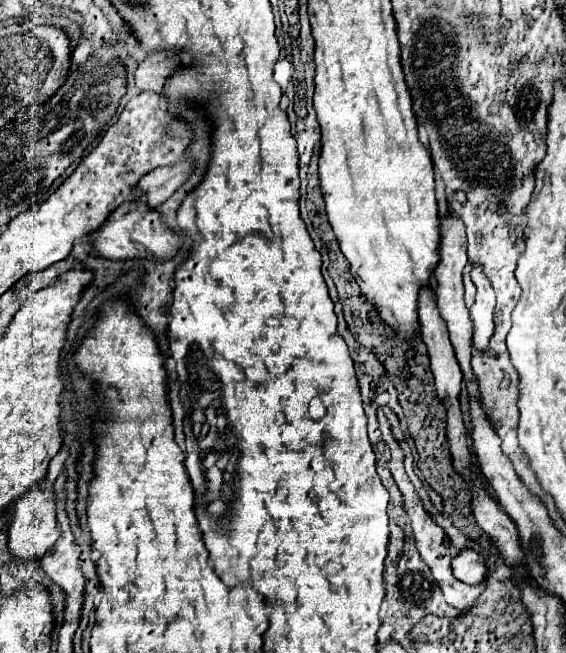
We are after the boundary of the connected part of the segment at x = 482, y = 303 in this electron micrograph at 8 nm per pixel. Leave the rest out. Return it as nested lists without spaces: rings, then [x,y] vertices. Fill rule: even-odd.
[[[483,265],[471,267],[471,281],[477,287],[475,301],[469,309],[471,321],[473,321],[473,345],[477,349],[485,349],[489,345],[489,339],[493,335],[493,311],[495,311],[495,291],[491,287],[491,281],[487,279]]]

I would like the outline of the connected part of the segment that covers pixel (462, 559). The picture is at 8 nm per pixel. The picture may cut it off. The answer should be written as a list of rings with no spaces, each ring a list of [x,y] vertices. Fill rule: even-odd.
[[[463,549],[455,559],[453,559],[453,575],[459,581],[471,581],[479,583],[485,579],[485,557],[473,549]]]

